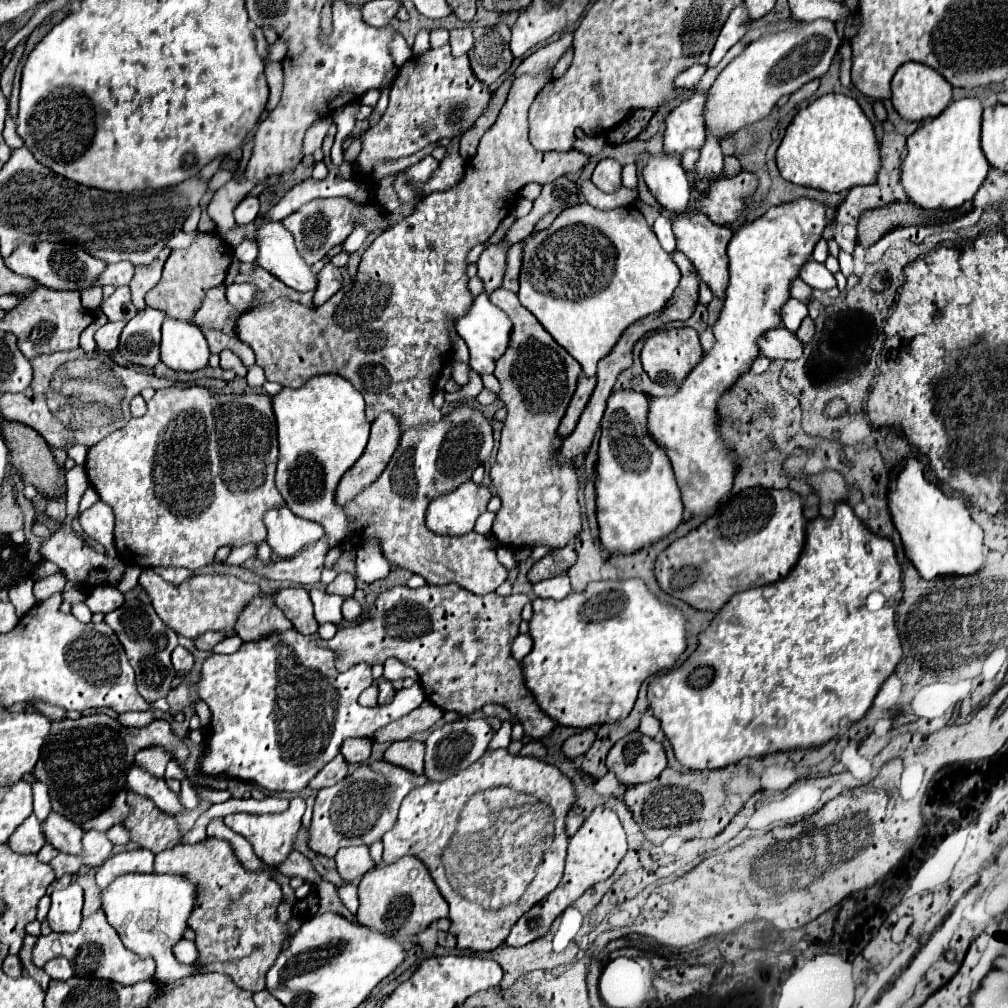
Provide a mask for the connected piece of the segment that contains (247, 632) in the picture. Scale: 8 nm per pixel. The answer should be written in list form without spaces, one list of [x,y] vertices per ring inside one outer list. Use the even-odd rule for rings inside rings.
[[[276,591],[268,595],[258,595],[240,611],[234,633],[242,641],[258,641],[260,637],[266,637],[266,633],[270,633],[272,629],[292,627],[292,623],[276,607],[272,595],[276,595]]]

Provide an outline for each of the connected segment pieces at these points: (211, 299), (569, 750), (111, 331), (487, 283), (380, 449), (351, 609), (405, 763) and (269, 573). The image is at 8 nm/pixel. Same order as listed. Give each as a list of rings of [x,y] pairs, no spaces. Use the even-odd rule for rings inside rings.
[[[220,283],[220,287],[212,287],[206,291],[200,309],[192,315],[192,325],[196,327],[208,327],[222,331],[224,323],[234,315],[234,307],[226,299],[226,283]]]
[[[586,729],[586,731],[578,733],[578,735],[568,737],[568,739],[564,741],[564,745],[562,745],[562,751],[564,751],[564,755],[566,755],[568,759],[574,759],[574,757],[578,757],[578,755],[584,755],[584,753],[592,747],[594,739],[596,739],[596,733],[594,733],[592,729]]]
[[[118,321],[118,323],[106,323],[104,327],[100,327],[94,335],[98,349],[100,351],[114,351],[118,347],[118,339],[120,339],[124,325],[126,325],[126,321]]]
[[[504,243],[490,245],[484,249],[484,253],[478,259],[478,277],[484,283],[484,291],[490,295],[494,289],[500,287],[500,281],[504,277],[504,265],[506,265],[506,253],[508,247]]]
[[[390,413],[380,415],[376,423],[372,423],[370,441],[360,461],[356,461],[356,465],[352,465],[348,473],[344,473],[340,485],[336,487],[336,505],[344,507],[362,489],[372,485],[382,475],[392,453],[398,447],[398,439],[400,439],[400,429],[396,417],[392,417]]]
[[[346,597],[344,603],[342,603],[342,615],[344,615],[344,619],[346,621],[354,621],[356,617],[360,617],[360,613],[362,613],[360,603],[354,601],[352,597]]]
[[[414,739],[392,743],[384,753],[384,761],[404,767],[416,775],[422,775],[424,773],[424,743]]]
[[[320,539],[312,547],[300,551],[292,559],[272,559],[268,565],[262,565],[258,557],[246,559],[242,563],[242,569],[252,571],[258,577],[274,579],[274,581],[288,581],[288,583],[300,583],[300,585],[312,585],[316,583],[316,577],[320,577],[324,569],[324,557],[328,551],[328,539]]]

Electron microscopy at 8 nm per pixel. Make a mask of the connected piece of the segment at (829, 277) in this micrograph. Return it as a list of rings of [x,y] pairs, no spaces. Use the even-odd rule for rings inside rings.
[[[810,259],[804,263],[804,267],[800,269],[800,277],[812,287],[812,289],[820,289],[820,291],[826,291],[826,289],[832,289],[836,287],[836,281],[834,281],[834,275],[818,261]]]

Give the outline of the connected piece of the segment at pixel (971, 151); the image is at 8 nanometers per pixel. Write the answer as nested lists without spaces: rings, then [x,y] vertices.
[[[966,97],[952,101],[938,117],[924,121],[906,143],[906,157],[900,163],[900,183],[910,201],[924,209],[956,209],[972,201],[990,169],[980,147],[982,101]]]

